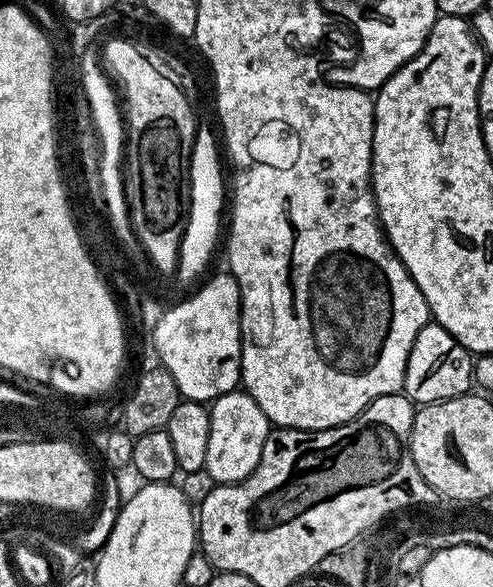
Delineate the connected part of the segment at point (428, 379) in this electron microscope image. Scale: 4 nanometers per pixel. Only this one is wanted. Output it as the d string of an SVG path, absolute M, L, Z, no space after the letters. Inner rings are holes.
M429 322L417 334L413 350L409 350L409 362L405 366L402 391L412 404L422 406L440 403L470 393L473 388L473 356L449 330L440 324Z

